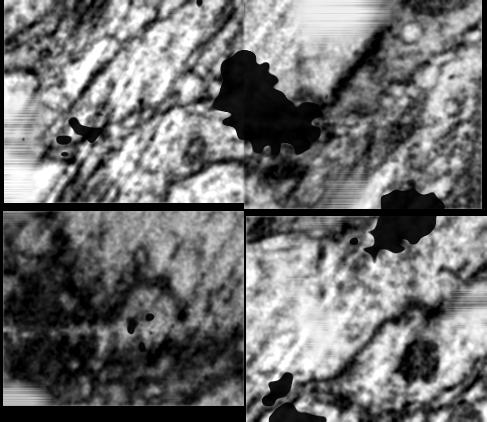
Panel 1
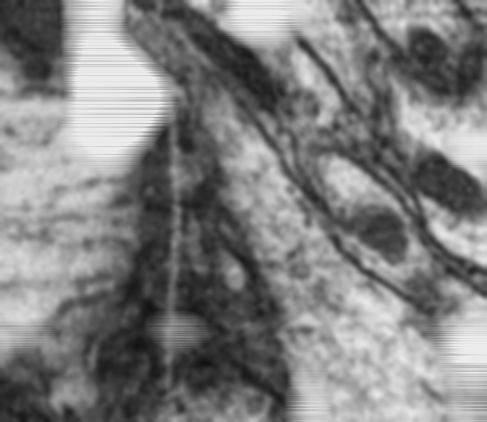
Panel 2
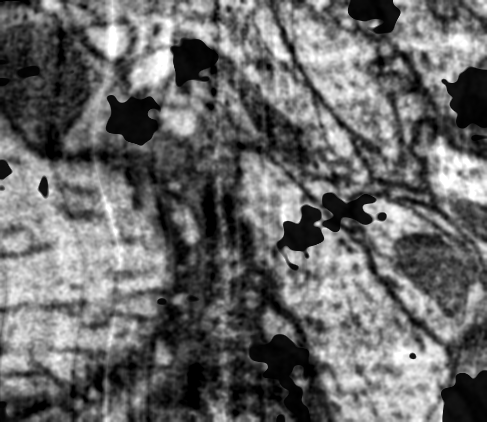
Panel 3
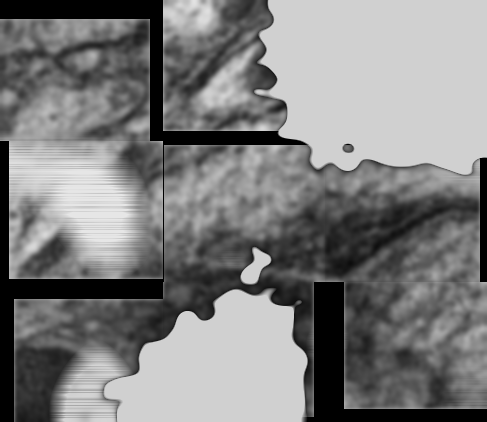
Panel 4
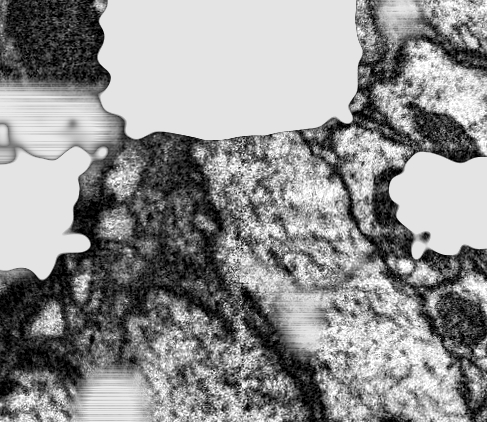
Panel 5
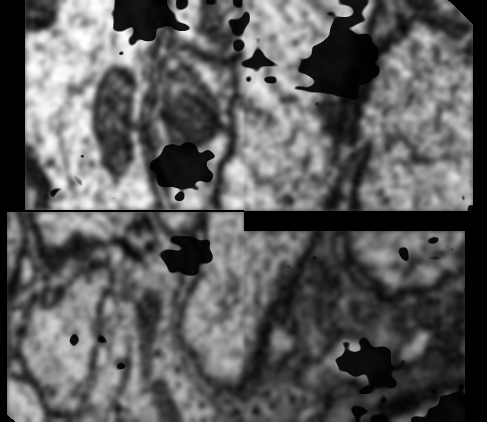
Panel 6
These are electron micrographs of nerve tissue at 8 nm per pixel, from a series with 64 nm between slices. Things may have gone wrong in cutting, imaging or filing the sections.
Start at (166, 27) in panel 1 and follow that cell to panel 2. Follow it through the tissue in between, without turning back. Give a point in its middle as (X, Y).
(318, 8)

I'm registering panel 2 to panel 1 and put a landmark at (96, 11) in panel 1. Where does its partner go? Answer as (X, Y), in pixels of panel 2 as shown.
(271, 80)

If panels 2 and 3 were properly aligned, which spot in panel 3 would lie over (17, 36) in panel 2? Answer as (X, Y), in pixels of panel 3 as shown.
(25, 101)

